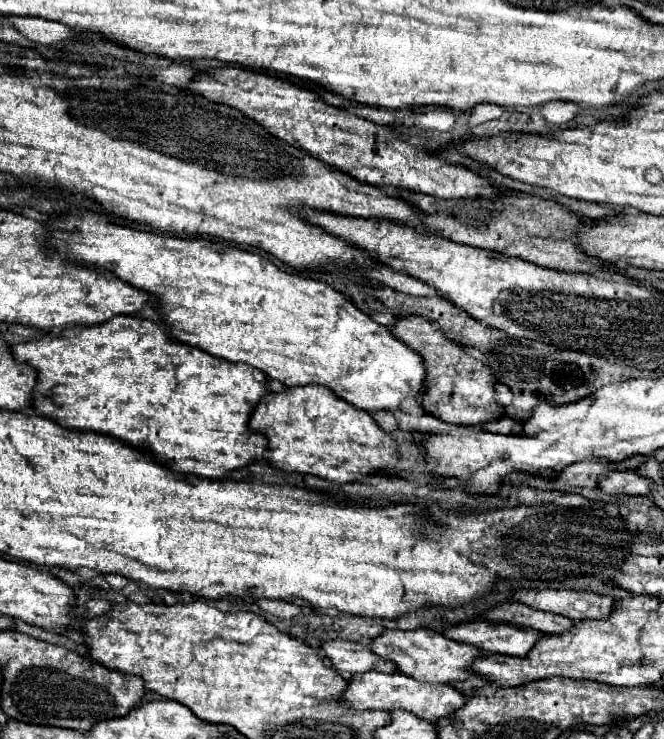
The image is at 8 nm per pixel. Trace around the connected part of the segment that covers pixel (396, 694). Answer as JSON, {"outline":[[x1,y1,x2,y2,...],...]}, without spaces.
{"outline":[[376,670,352,676,346,696,342,696,342,700,358,710,398,710,402,708,402,710,410,710,412,714,418,714,424,720,440,720,444,716,454,714,466,704,466,696,450,684,428,684,428,682,410,678,402,672,384,674]]}

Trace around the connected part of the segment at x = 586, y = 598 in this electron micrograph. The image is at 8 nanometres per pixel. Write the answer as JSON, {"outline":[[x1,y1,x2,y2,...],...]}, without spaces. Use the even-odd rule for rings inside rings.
{"outline":[[518,590,514,596,518,602,524,602,534,610,566,614,574,622,606,620,612,614,614,602,610,596,576,590]]}

